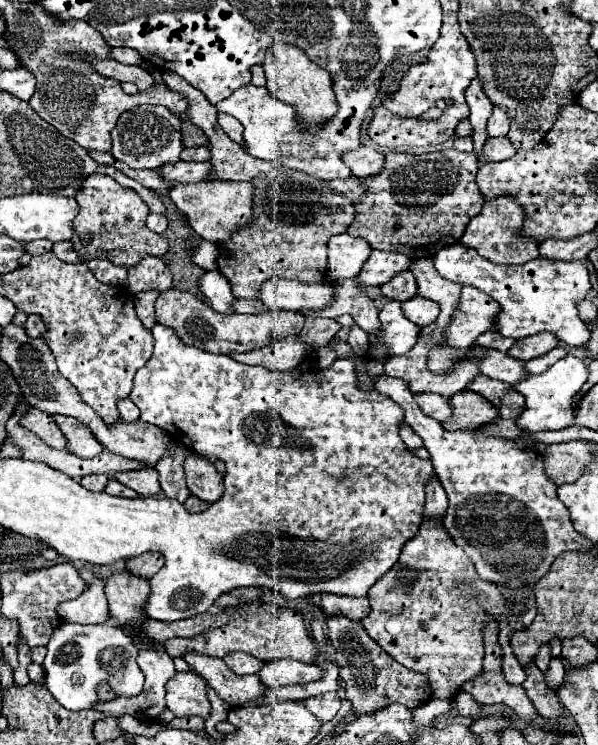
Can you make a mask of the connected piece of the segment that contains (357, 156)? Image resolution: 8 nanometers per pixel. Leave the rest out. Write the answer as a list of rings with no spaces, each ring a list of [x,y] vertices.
[[[372,147],[348,151],[342,155],[342,159],[352,169],[352,175],[356,175],[360,179],[374,177],[376,173],[380,173],[384,169],[384,153],[378,153]]]

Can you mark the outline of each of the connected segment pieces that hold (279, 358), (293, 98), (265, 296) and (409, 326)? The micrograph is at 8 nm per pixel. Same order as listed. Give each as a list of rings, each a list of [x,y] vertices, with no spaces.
[[[286,337],[274,341],[268,347],[254,349],[248,353],[234,353],[230,357],[234,357],[240,363],[262,365],[272,371],[292,371],[304,359],[306,353],[308,353],[308,345],[300,337]]]
[[[274,41],[266,53],[266,77],[268,77],[268,89],[274,97],[280,101],[292,105],[296,109],[296,119],[300,125],[300,131],[310,131],[312,127],[322,127],[336,115],[336,95],[332,89],[332,77],[326,69],[314,65],[298,47],[286,45],[282,41]]]
[[[272,277],[262,285],[260,299],[266,303],[266,307],[274,311],[282,311],[282,309],[320,311],[332,303],[334,283],[332,285],[300,283],[300,281]]]
[[[388,301],[380,309],[380,341],[390,347],[390,355],[404,355],[414,347],[420,327],[408,321],[400,309],[398,301]]]

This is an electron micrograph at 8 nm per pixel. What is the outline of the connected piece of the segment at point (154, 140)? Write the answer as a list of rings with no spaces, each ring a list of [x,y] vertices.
[[[138,105],[136,109],[124,111],[118,117],[116,127],[112,129],[112,155],[120,161],[124,161],[132,169],[160,169],[166,163],[180,161],[180,153],[184,151],[182,143],[182,127],[178,115],[174,115],[170,109],[164,109],[160,105]]]

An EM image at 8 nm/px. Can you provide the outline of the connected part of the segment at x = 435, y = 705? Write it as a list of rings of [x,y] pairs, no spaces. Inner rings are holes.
[[[430,699],[424,705],[414,709],[414,721],[416,725],[430,725],[436,715],[446,713],[450,709],[450,701],[440,701],[440,699]]]

